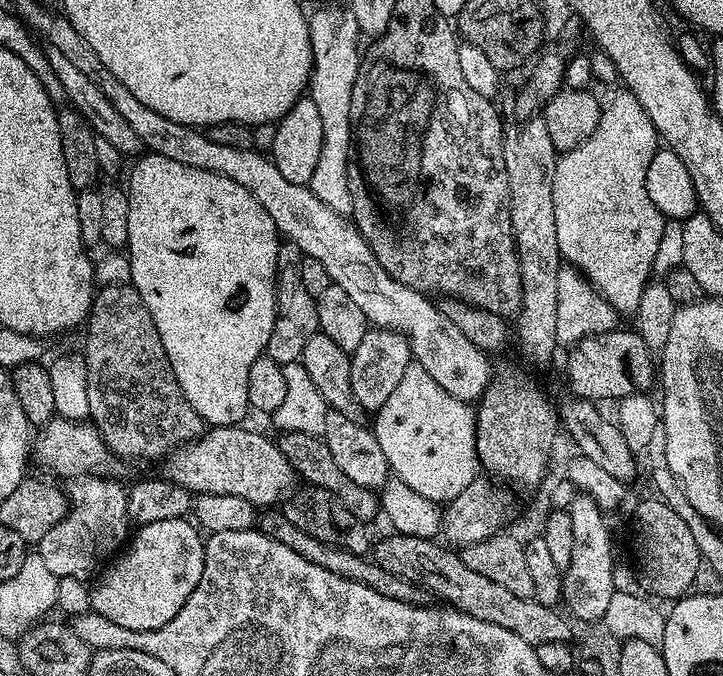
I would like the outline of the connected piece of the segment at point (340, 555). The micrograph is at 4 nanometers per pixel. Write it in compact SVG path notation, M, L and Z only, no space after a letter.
M268 510L265 512L268 513L264 517L261 515L258 520L259 531L264 532L278 542L282 542L282 546L290 546L290 550L302 554L302 558L306 558L310 562L314 562L318 566L322 566L326 570L338 574L342 578L350 578L362 586L370 586L370 590L374 590L386 598L416 602L419 601L419 596L422 596L421 589L417 585L411 584L408 580L398 578L386 570L382 570L382 566L375 564L367 555L350 554L350 550L342 550L341 548L335 548L329 544L318 542L318 538L314 538L310 534L298 530L298 526L294 526L294 522L290 522L284 517L283 511Z

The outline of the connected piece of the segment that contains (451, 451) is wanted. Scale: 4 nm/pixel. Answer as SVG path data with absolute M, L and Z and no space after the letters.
M411 361L404 376L380 409L375 411L372 429L395 477L424 498L447 504L480 476L482 461L477 456L476 412L467 401L454 398L435 382L426 368Z

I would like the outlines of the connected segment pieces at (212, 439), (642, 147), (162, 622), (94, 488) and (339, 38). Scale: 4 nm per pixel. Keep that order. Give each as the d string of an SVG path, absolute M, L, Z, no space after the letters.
M248 426L209 427L203 436L175 449L163 464L163 475L193 494L234 495L255 506L275 505L272 503L279 501L294 481L292 467L279 443L267 440L260 432L251 432Z
M619 90L609 98L608 104L603 105L600 113L600 121L594 130L594 134L590 134L590 138L586 138L586 142L582 142L574 150L563 153L557 159L556 169L554 170L554 226L558 230L558 250L561 257L571 267L578 269L584 277L592 284L600 294L601 301L605 305L608 304L613 313L621 314L620 312L635 313L638 306L638 298L642 298L642 290L650 282L648 276L652 272L652 267L656 264L656 255L660 252L660 243L664 240L664 225L666 219L663 213L660 212L658 206L650 200L650 196L646 190L646 174L647 166L650 165L650 160L654 158L658 149L658 137L656 135L656 127L650 122L650 118L646 114L646 110L642 110L642 102L638 102L638 98L634 98L634 94L627 90Z
M188 518L139 525L126 550L95 577L96 585L93 583L90 588L91 611L118 626L126 626L126 630L158 630L166 626L186 606L186 598L194 594L194 586L202 578L204 542L201 529Z
M104 474L83 477L82 484L84 493L71 501L62 522L55 524L38 545L42 562L46 562L50 574L57 578L65 576L87 581L105 561L115 557L125 547L130 536L125 485L120 485L116 480L107 480Z
M320 8L308 16L308 33L312 43L312 79L310 98L322 114L322 154L318 166L314 166L312 192L335 212L352 211L352 192L348 189L348 169L352 147L352 123L350 122L350 94L354 94L354 82L358 78L362 59L362 33L356 27L352 13L341 8Z

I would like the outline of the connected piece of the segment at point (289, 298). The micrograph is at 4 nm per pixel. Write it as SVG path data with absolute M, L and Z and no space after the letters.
M284 240L276 259L276 321L270 330L266 355L282 366L297 363L306 350L306 342L320 331L316 297L311 296L302 282L302 262L305 255L292 240Z

